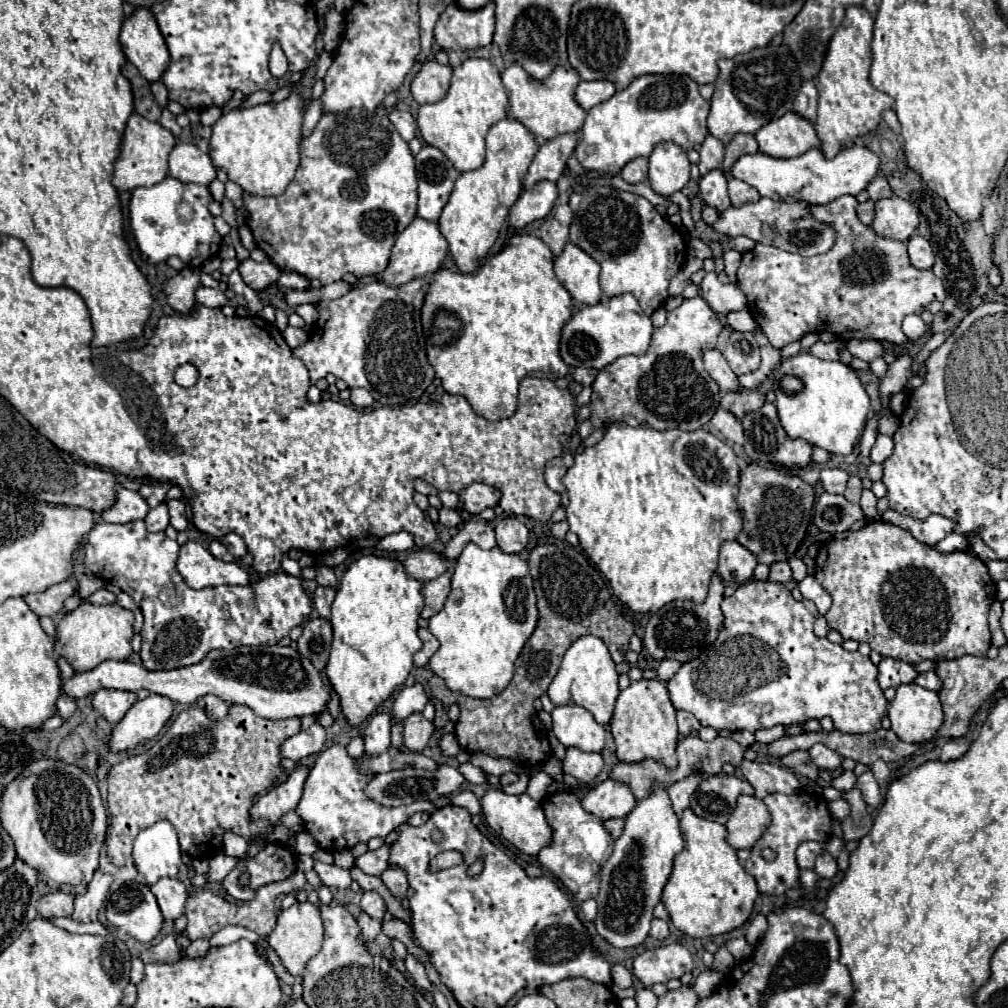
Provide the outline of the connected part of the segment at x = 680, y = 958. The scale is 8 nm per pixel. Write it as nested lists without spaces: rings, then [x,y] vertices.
[[[667,944],[645,950],[633,962],[633,972],[643,986],[653,986],[657,982],[667,984],[671,978],[681,978],[685,972],[691,970],[693,958],[681,944]]]

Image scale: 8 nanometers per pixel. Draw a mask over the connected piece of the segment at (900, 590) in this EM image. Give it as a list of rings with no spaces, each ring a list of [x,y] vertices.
[[[877,520],[877,522],[867,522],[861,530],[857,532],[849,532],[847,538],[843,540],[829,540],[825,544],[821,544],[817,556],[815,556],[815,578],[817,582],[831,594],[833,604],[829,608],[829,612],[825,614],[827,618],[827,628],[829,630],[837,630],[843,640],[857,640],[857,642],[867,642],[871,646],[871,650],[879,652],[881,656],[889,656],[895,660],[903,660],[907,664],[915,664],[921,660],[953,660],[953,658],[961,658],[965,654],[971,656],[985,656],[989,646],[991,646],[991,634],[989,634],[989,622],[987,622],[987,614],[989,614],[989,606],[995,600],[995,582],[991,580],[991,576],[987,574],[987,566],[983,560],[979,560],[977,556],[969,554],[969,552],[949,552],[943,554],[939,550],[935,550],[933,546],[923,546],[923,542],[919,542],[907,528]]]

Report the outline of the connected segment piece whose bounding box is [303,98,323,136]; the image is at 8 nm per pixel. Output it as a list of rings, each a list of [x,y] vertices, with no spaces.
[[[315,98],[315,100],[309,104],[307,112],[305,112],[305,122],[303,122],[303,136],[309,136],[309,134],[311,134],[311,130],[313,130],[313,126],[317,124],[317,120],[319,120],[321,112],[323,112],[323,102],[321,102],[321,98]]]

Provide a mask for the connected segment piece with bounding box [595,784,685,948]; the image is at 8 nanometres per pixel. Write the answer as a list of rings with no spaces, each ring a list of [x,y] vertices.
[[[653,784],[649,796],[639,800],[633,812],[625,818],[625,830],[615,840],[613,854],[601,868],[595,926],[609,944],[615,948],[629,948],[639,946],[647,938],[653,908],[661,900],[663,886],[671,876],[673,858],[683,846],[679,816],[671,808],[667,788]]]

